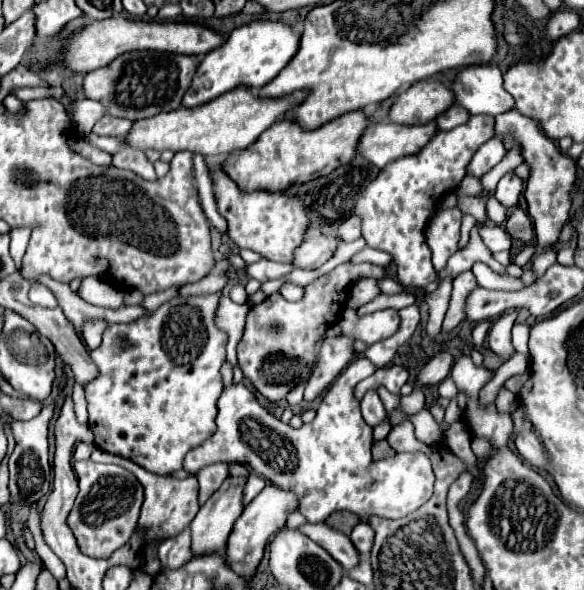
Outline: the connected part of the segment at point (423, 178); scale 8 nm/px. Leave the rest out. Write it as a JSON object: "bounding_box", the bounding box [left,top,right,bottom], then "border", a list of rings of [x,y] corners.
{"bounding_box":[354,116,494,284],"border":[[[472,116],[464,126],[436,134],[418,154],[400,158],[382,168],[382,174],[364,192],[358,194],[354,214],[362,218],[362,236],[370,248],[392,254],[398,266],[398,282],[404,284],[440,284],[442,278],[430,262],[430,250],[424,238],[434,204],[448,192],[454,192],[466,174],[466,164],[474,152],[494,136],[492,116]]]}

